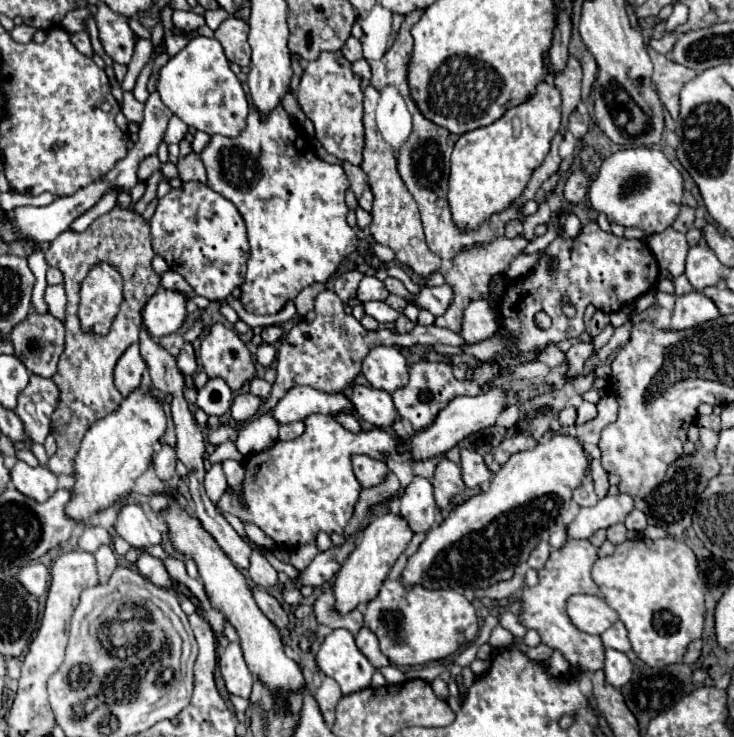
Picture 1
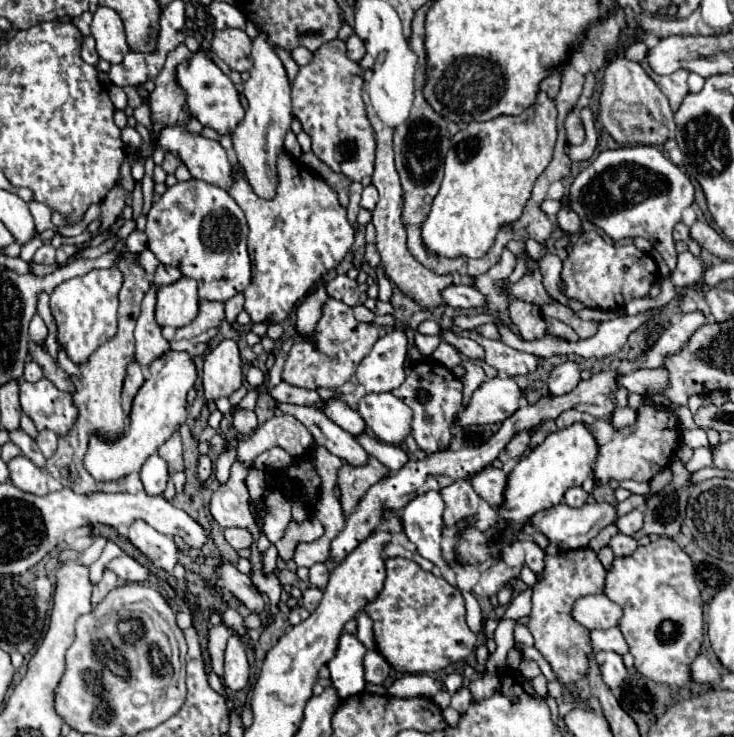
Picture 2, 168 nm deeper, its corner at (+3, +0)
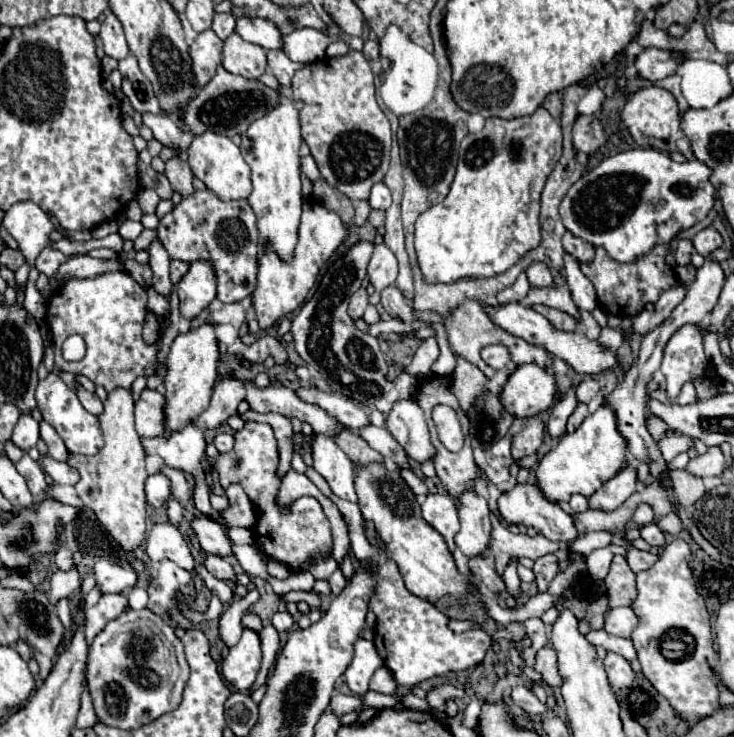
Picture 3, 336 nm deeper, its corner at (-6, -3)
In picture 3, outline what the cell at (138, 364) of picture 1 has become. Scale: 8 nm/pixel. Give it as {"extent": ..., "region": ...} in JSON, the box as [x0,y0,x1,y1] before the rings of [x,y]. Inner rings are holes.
{"extent":[136,387,164,437],"region":[[[144,387],[140,399],[136,401],[136,431],[140,437],[158,437],[164,433],[164,415],[162,415],[164,395],[156,389]]]}

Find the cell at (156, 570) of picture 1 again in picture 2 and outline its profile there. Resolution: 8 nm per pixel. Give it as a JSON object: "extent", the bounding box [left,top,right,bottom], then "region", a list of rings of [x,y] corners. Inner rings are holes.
{"extent":[105,554,149,582],"region":[[[123,554],[119,558],[113,558],[105,570],[115,572],[123,582],[145,582],[149,576],[149,570],[145,566],[141,566],[135,558]]]}

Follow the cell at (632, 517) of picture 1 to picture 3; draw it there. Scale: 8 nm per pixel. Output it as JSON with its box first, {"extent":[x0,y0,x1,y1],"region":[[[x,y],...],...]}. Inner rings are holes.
{"extent":[640,523,666,547],"region":[[[648,523],[648,525],[640,527],[640,535],[642,535],[642,539],[644,539],[648,545],[662,547],[662,545],[666,543],[666,539],[664,539],[662,531],[660,531],[660,529],[658,529],[654,523]]]}

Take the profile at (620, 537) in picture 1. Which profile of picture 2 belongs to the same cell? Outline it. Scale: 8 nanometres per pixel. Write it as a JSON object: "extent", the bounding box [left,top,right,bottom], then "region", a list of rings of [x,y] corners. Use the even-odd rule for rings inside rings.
{"extent":[609,534,637,556],"region":[[[615,534],[613,538],[611,538],[611,542],[609,542],[609,548],[615,552],[615,556],[629,556],[629,554],[633,554],[635,550],[637,550],[637,542],[631,538],[631,536],[627,536],[627,534]]]}

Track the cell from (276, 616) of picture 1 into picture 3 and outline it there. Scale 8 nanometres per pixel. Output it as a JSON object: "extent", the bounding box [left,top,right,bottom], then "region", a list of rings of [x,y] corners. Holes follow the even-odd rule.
{"extent":[204,555,236,583],"region":[[[206,555],[206,561],[204,561],[206,569],[216,577],[216,579],[226,579],[230,583],[236,583],[236,571],[234,567],[224,559],[224,557],[218,557],[218,555]]]}

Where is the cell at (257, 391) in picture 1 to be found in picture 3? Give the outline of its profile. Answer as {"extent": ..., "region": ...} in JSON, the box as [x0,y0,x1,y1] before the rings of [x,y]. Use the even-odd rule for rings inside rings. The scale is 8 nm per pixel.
{"extent":[296,387,370,431],"region":[[[300,387],[300,389],[296,389],[296,395],[306,403],[314,403],[314,405],[322,407],[326,413],[336,417],[344,427],[350,427],[352,431],[356,431],[356,429],[370,423],[368,415],[362,409],[358,409],[354,403],[344,401],[336,395],[324,393],[316,387]]]}

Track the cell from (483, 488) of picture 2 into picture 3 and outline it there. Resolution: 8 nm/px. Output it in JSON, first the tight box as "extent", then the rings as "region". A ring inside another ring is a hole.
{"extent":[498,483,578,543],"region":[[[516,483],[512,489],[504,491],[504,493],[498,497],[498,511],[500,511],[500,515],[502,515],[508,523],[522,525],[522,527],[534,527],[540,535],[546,535],[546,539],[572,543],[572,541],[578,537],[578,531],[576,531],[576,527],[574,527],[574,517],[572,517],[570,513],[566,513],[558,503],[546,501],[536,485]]]}

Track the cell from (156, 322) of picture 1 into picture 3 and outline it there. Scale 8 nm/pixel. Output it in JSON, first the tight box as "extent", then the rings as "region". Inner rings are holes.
{"extent":[176,261,216,319],"region":[[[196,261],[176,285],[180,297],[180,315],[194,319],[216,299],[216,275],[208,261]]]}

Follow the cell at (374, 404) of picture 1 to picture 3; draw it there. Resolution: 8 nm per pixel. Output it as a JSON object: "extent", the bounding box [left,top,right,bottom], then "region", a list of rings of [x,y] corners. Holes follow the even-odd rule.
{"extent":[386,401,434,463],"region":[[[412,401],[394,403],[386,417],[386,429],[400,443],[406,455],[418,463],[434,457],[430,433],[424,421],[422,409]]]}

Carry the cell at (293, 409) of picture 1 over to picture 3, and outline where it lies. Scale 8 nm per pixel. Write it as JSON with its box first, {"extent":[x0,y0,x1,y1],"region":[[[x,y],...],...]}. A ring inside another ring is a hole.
{"extent":[358,425,408,467],"region":[[[366,425],[358,429],[358,435],[362,435],[362,439],[366,439],[366,443],[370,443],[370,447],[374,447],[384,459],[392,461],[398,467],[408,467],[408,455],[384,427]]]}

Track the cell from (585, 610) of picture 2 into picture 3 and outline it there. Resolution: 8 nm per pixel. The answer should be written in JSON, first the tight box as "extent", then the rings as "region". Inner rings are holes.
{"extent":[604,607,638,637],"region":[[[614,607],[606,613],[606,619],[604,619],[604,631],[618,637],[630,637],[636,625],[638,621],[630,607]]]}

